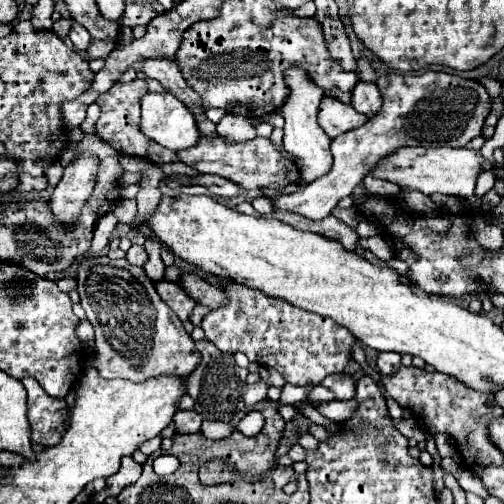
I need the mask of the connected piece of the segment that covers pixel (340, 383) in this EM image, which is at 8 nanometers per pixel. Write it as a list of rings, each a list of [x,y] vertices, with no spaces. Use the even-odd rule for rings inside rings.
[[[332,373],[332,377],[326,377],[322,381],[322,385],[334,391],[340,401],[352,399],[356,393],[356,381],[352,379],[352,375],[346,375],[346,373]]]

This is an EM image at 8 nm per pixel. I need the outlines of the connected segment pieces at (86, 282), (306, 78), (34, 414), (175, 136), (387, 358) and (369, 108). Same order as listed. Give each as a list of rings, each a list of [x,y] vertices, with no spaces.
[[[86,257],[78,267],[76,281],[76,291],[80,293],[80,303],[86,311],[86,319],[96,329],[94,367],[98,369],[102,379],[128,379],[134,383],[142,383],[160,375],[174,375],[186,379],[200,365],[200,353],[196,351],[192,337],[184,331],[184,325],[176,317],[176,313],[172,313],[168,305],[160,299],[152,279],[144,273],[142,267],[130,265],[126,259]]]
[[[290,67],[288,73],[284,73],[284,83],[290,89],[284,105],[278,109],[286,121],[286,125],[284,125],[284,149],[300,159],[300,163],[302,163],[300,177],[306,183],[310,183],[316,177],[322,177],[324,173],[328,173],[328,169],[332,167],[330,137],[318,125],[318,105],[322,99],[322,91],[320,91],[320,87],[316,87],[316,83],[310,79],[310,75],[300,67]]]
[[[32,377],[20,381],[28,391],[28,421],[32,427],[32,441],[44,447],[56,445],[70,423],[70,409],[64,399],[44,393],[40,383]]]
[[[148,93],[142,99],[140,131],[172,151],[188,149],[200,139],[194,115],[170,93]]]
[[[380,353],[376,365],[382,375],[394,375],[400,369],[400,353]]]
[[[358,81],[354,91],[352,91],[352,107],[358,111],[358,113],[364,113],[366,117],[372,117],[378,113],[382,105],[382,97],[380,97],[380,91],[374,83],[364,83],[364,81]]]

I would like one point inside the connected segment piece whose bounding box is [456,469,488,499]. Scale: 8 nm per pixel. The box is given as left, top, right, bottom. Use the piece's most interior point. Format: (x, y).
(467, 480)

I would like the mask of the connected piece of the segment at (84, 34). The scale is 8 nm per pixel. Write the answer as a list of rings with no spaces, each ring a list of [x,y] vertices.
[[[74,21],[74,27],[72,27],[72,31],[70,31],[70,41],[72,41],[72,45],[76,47],[76,51],[86,51],[88,49],[88,45],[90,45],[90,33],[80,25],[80,23],[76,23]]]

